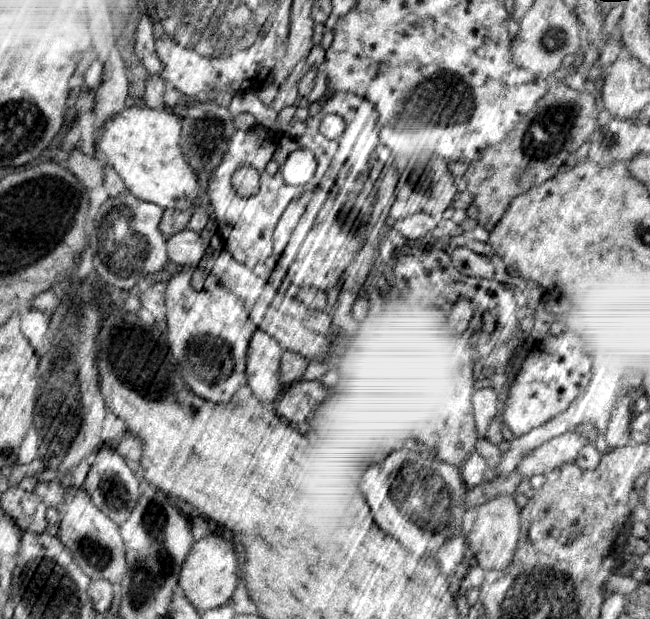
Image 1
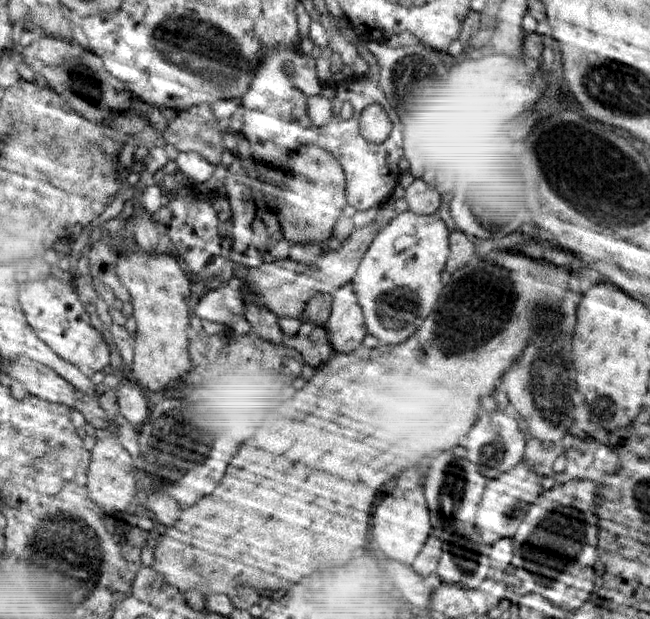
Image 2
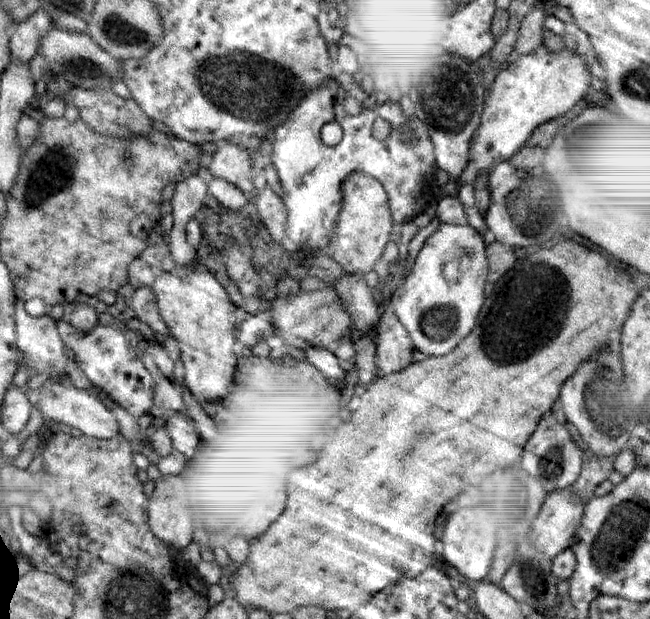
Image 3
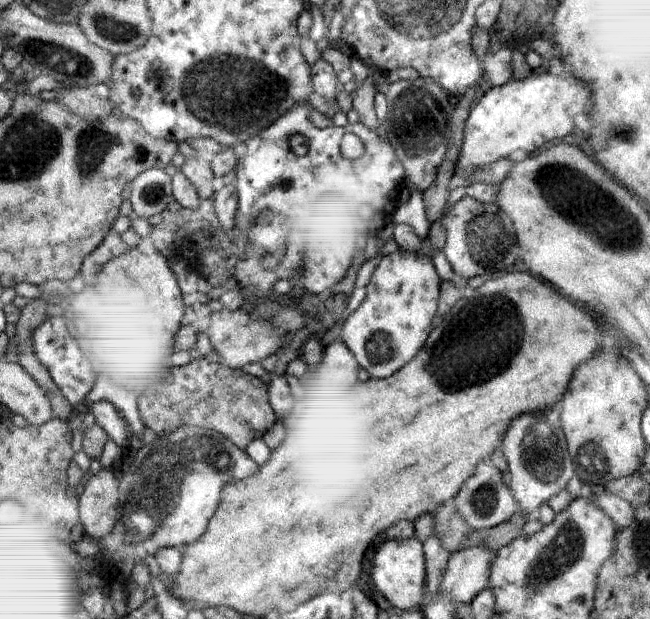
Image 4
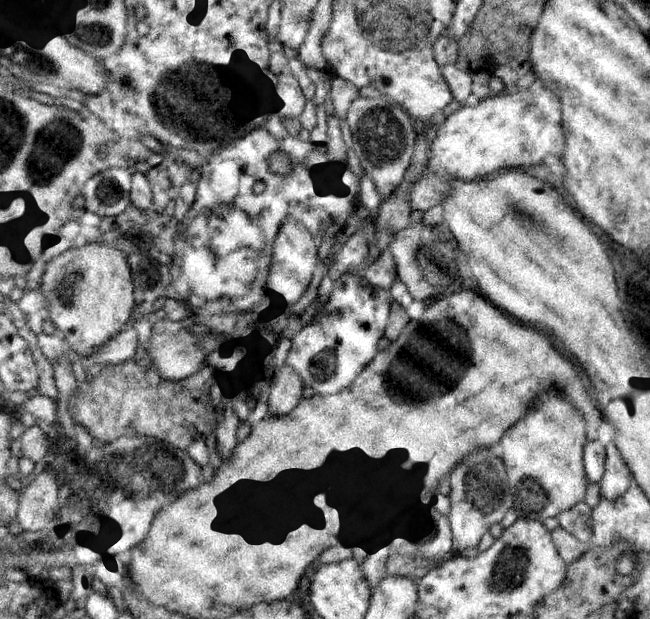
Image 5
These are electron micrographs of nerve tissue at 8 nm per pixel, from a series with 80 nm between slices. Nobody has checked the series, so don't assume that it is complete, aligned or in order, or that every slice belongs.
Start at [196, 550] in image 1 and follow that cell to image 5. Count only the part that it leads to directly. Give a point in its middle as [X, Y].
[339, 593]

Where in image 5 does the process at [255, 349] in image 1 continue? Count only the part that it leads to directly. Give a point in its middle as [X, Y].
[287, 389]

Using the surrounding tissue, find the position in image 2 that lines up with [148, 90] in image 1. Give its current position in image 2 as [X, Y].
[474, 40]

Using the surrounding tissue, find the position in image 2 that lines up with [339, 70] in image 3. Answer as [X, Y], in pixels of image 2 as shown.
[310, 49]

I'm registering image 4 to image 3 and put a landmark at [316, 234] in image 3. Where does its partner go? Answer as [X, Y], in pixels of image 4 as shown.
[275, 244]

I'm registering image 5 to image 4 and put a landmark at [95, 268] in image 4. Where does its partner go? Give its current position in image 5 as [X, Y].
[50, 266]

